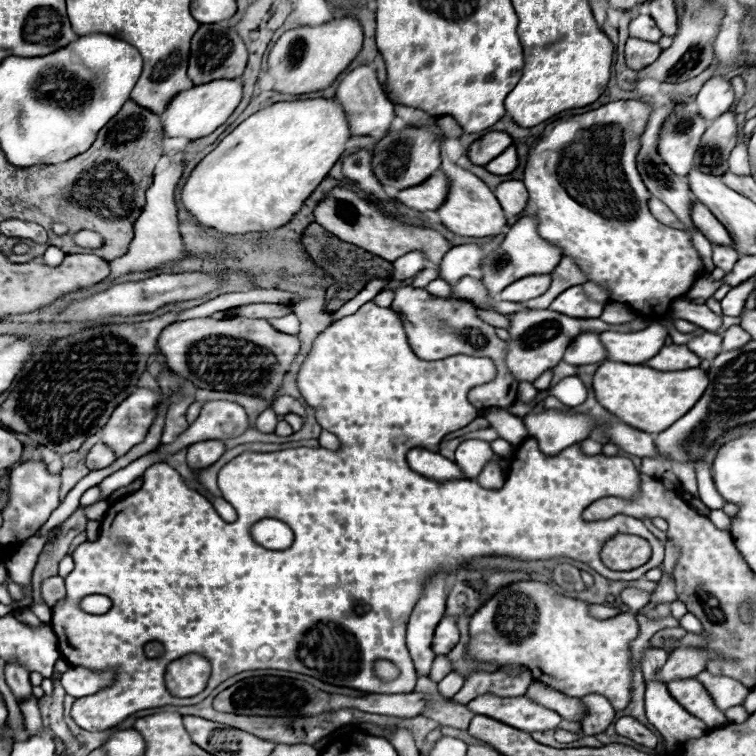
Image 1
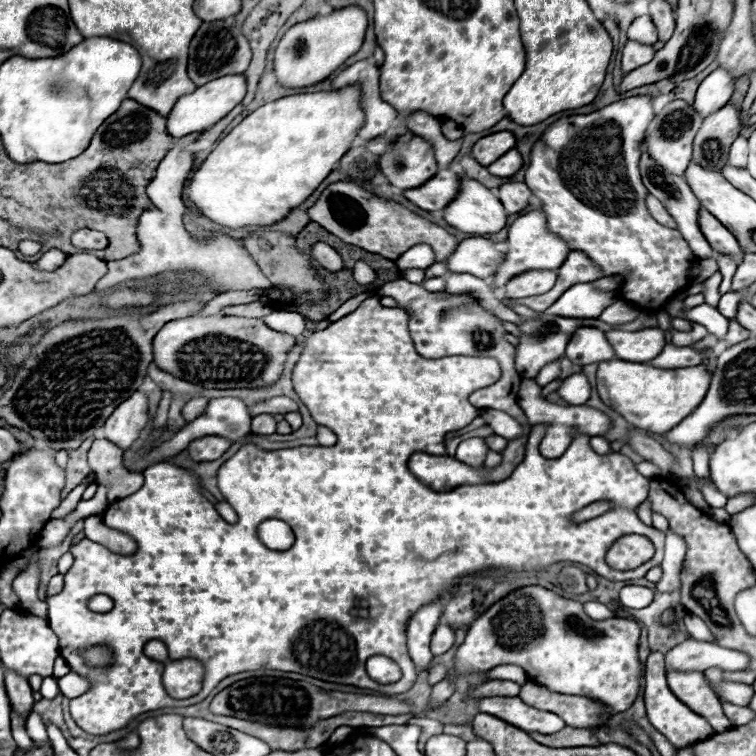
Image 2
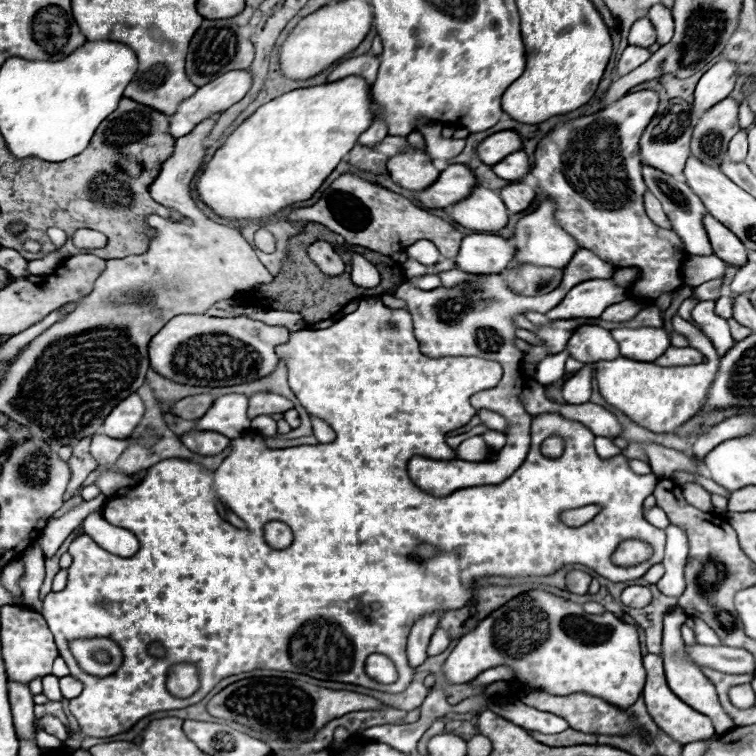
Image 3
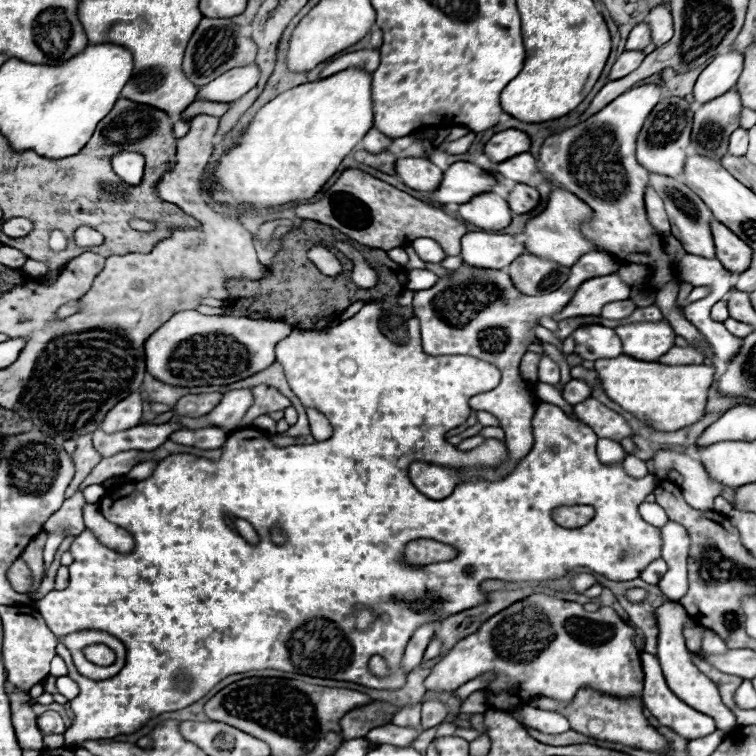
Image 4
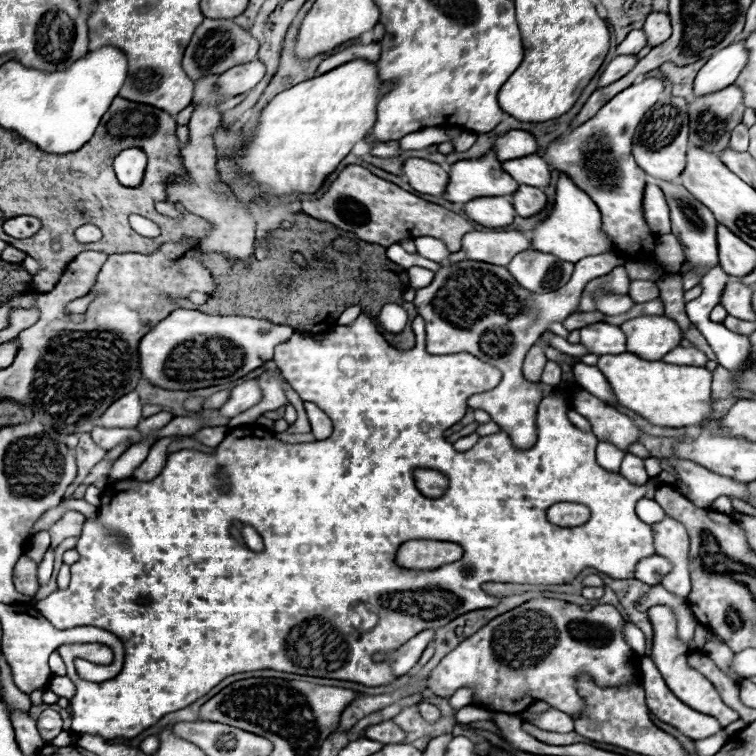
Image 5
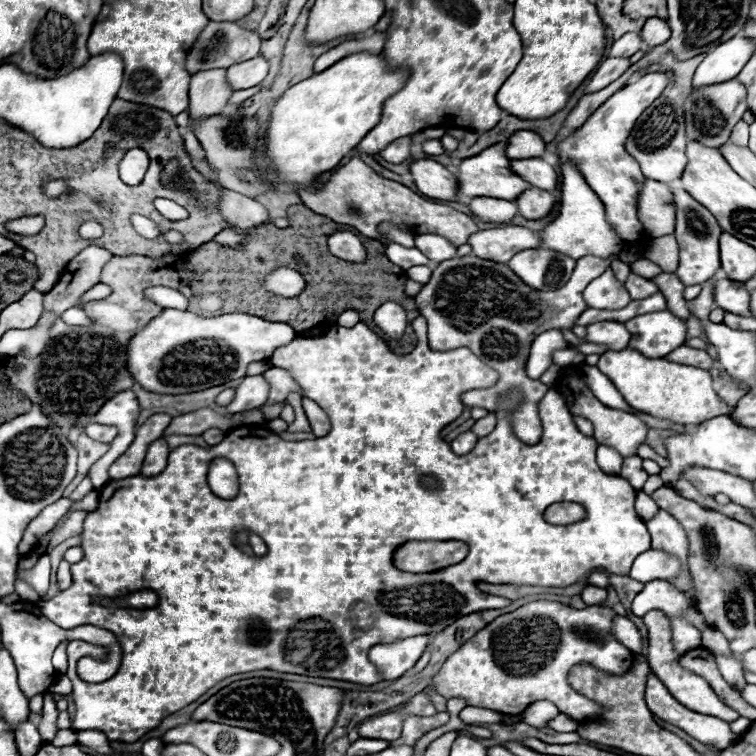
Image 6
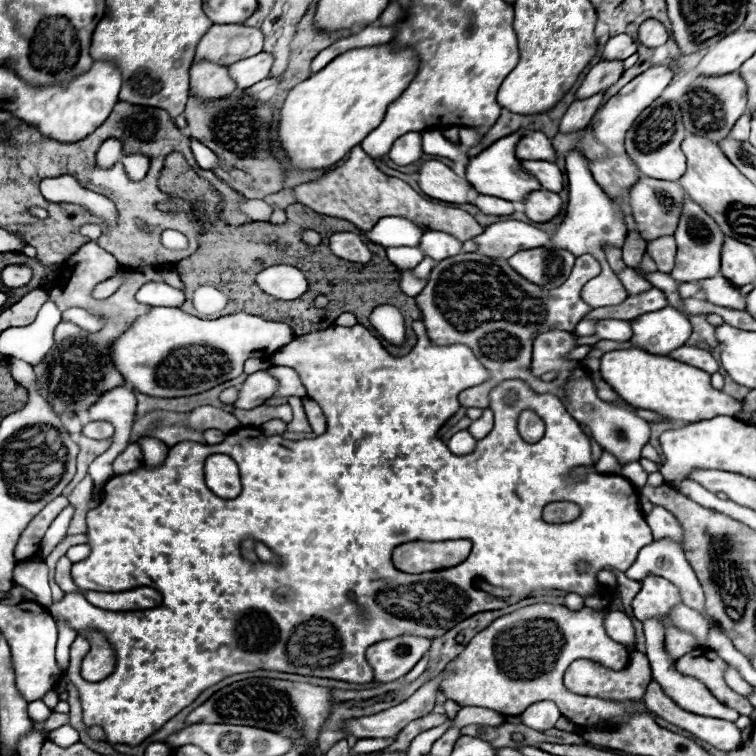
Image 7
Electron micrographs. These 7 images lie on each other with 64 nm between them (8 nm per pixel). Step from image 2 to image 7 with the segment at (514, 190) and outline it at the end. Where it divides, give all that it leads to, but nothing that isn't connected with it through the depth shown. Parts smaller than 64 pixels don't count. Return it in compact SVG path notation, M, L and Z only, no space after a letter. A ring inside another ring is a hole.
M538 190L528 194L528 198L524 200L526 206L526 216L534 222L548 222L554 216L560 214L562 210L562 200L558 194L548 192L548 190Z

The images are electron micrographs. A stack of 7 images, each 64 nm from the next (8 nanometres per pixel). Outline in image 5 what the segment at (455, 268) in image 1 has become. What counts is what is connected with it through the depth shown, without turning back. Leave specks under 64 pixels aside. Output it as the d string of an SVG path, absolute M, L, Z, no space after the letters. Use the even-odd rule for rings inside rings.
M474 230L464 236L462 248L470 260L506 266L518 252L532 248L532 240L520 230Z

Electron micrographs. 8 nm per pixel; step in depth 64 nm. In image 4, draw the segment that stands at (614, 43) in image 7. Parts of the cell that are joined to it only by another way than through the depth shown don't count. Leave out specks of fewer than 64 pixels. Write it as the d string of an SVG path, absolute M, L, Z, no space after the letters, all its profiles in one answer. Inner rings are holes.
M642 22L642 24L632 28L632 32L630 32L628 40L626 40L624 50L626 48L642 48L644 50L648 44L650 44L650 30L648 30L648 24Z

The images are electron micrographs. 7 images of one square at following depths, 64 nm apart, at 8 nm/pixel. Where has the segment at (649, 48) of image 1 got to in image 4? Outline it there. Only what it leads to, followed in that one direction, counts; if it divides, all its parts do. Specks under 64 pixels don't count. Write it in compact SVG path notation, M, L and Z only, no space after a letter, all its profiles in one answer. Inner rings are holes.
M630 50L630 52L622 52L618 56L618 60L614 62L608 80L618 80L618 76L626 76L630 74L634 68L638 68L638 64L642 64L644 54L640 50Z

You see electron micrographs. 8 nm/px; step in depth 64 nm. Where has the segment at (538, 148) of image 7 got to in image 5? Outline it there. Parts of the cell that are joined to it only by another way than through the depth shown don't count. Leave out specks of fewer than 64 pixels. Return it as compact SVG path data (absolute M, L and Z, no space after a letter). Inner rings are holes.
M510 130L510 132L506 132L504 136L500 136L494 142L492 150L504 162L504 160L514 160L514 158L536 154L538 152L538 144L536 144L536 138L530 132Z

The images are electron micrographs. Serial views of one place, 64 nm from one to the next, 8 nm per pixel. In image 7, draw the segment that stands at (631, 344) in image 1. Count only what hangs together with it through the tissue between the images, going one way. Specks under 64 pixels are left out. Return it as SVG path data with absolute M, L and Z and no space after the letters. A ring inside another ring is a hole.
M672 306L638 316L632 320L632 330L632 344L650 354L668 354L686 344L692 334L688 316Z

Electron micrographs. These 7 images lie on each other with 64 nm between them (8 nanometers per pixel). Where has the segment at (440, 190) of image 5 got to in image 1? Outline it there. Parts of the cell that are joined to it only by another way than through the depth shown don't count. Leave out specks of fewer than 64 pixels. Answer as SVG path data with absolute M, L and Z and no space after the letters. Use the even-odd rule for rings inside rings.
M406 126L402 130L390 132L386 138L378 142L378 148L372 156L372 168L376 178L384 186L394 186L398 190L422 184L440 168L440 140L442 132L438 128L432 132L432 130L418 130Z

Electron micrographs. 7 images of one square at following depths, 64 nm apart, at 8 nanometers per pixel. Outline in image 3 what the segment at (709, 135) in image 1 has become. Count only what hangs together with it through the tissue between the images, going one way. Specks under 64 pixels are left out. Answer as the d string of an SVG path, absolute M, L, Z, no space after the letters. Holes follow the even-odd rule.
M728 96L700 116L692 134L692 156L712 166L722 164L730 138L740 130L738 106L740 104L732 96Z

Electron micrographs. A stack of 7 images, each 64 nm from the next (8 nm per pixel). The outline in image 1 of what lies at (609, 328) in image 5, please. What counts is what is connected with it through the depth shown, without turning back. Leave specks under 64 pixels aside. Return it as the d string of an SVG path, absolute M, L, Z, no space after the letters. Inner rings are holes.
M596 332L578 334L576 340L566 348L566 354L564 354L564 360L574 366L596 364L596 362L604 362L606 358L608 358L608 352L604 344L600 342L600 334Z

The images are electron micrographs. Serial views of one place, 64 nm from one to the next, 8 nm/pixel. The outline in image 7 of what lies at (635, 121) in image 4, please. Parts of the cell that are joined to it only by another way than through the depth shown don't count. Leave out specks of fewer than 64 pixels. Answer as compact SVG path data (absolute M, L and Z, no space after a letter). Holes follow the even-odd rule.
M658 64L658 66L650 66L646 72L642 72L640 76L636 76L632 82L628 82L616 96L612 96L606 106L602 106L596 116L592 118L590 126L592 132L584 134L578 142L578 148L582 148L586 152L586 158L590 160L590 168L594 172L594 178L598 180L598 184L610 192L610 196L618 198L620 208L624 212L624 220L628 230L634 230L634 218L630 214L630 204L628 204L628 192L632 188L632 184L640 178L636 172L634 162L628 158L628 154L624 152L624 136L630 130L630 124L638 118L638 114L648 108L648 104L652 104L662 92L664 88L670 84L670 80L674 78L674 70L668 64Z

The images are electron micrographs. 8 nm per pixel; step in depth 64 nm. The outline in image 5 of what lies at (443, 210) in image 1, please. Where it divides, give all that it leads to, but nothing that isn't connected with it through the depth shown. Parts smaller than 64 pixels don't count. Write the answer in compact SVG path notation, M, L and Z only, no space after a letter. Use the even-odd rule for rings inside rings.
M484 196L484 198L474 198L464 204L466 216L474 220L476 224L498 228L498 226L508 226L512 224L516 210L512 202L504 196Z

